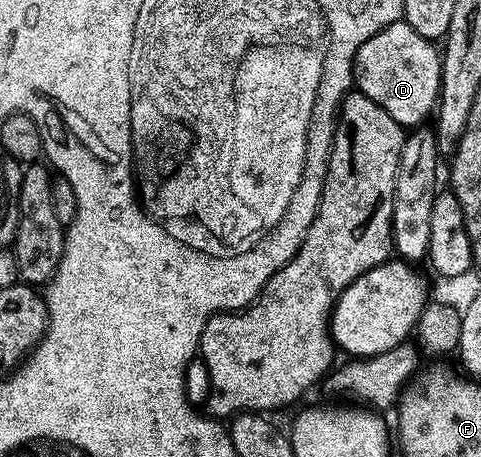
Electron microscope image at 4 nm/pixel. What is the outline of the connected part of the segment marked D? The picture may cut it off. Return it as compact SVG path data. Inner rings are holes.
M398 21L387 25L375 37L363 41L353 58L353 82L362 95L371 97L403 129L422 126L425 114L434 110L441 89L442 52L437 51L430 40L425 39L411 25Z

